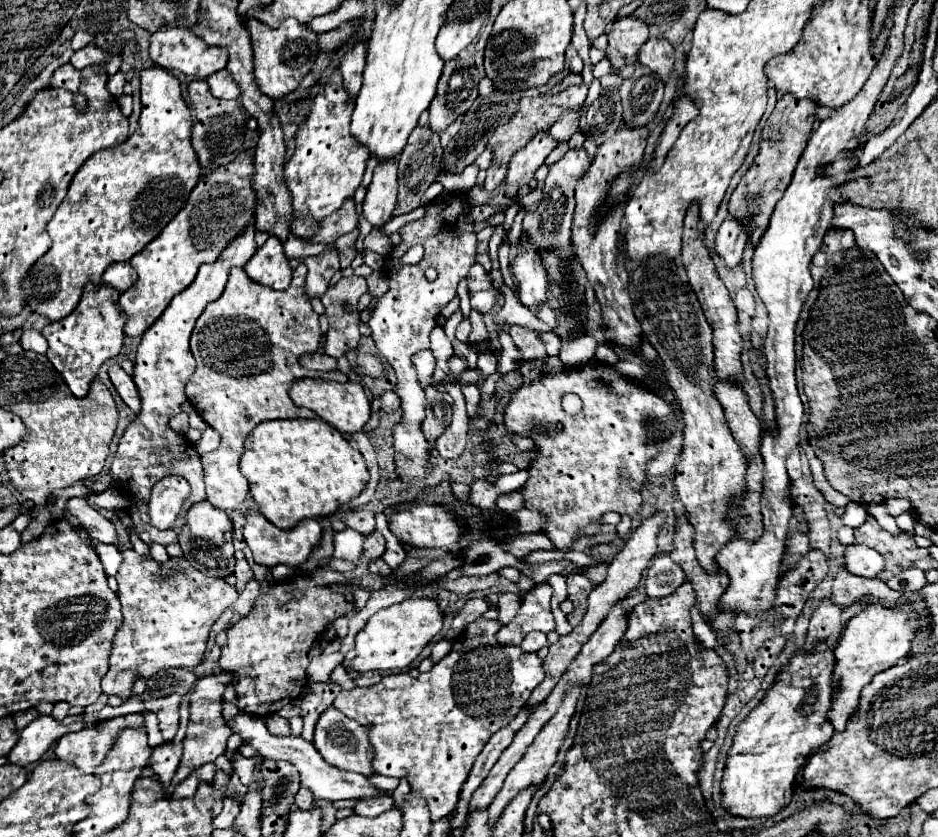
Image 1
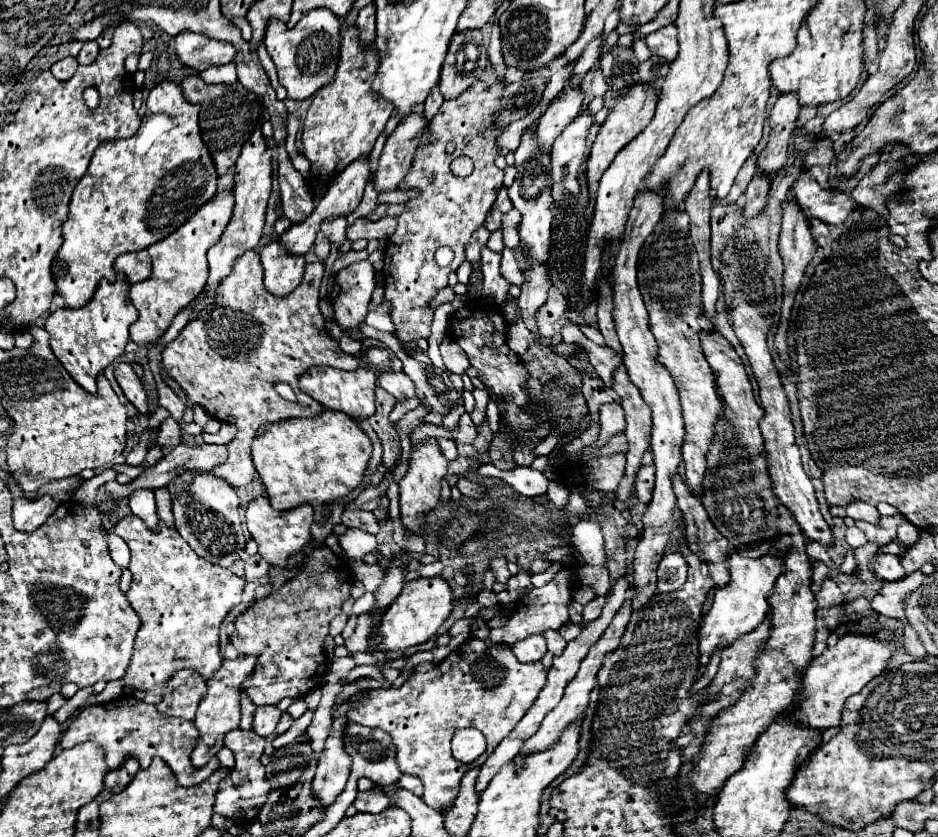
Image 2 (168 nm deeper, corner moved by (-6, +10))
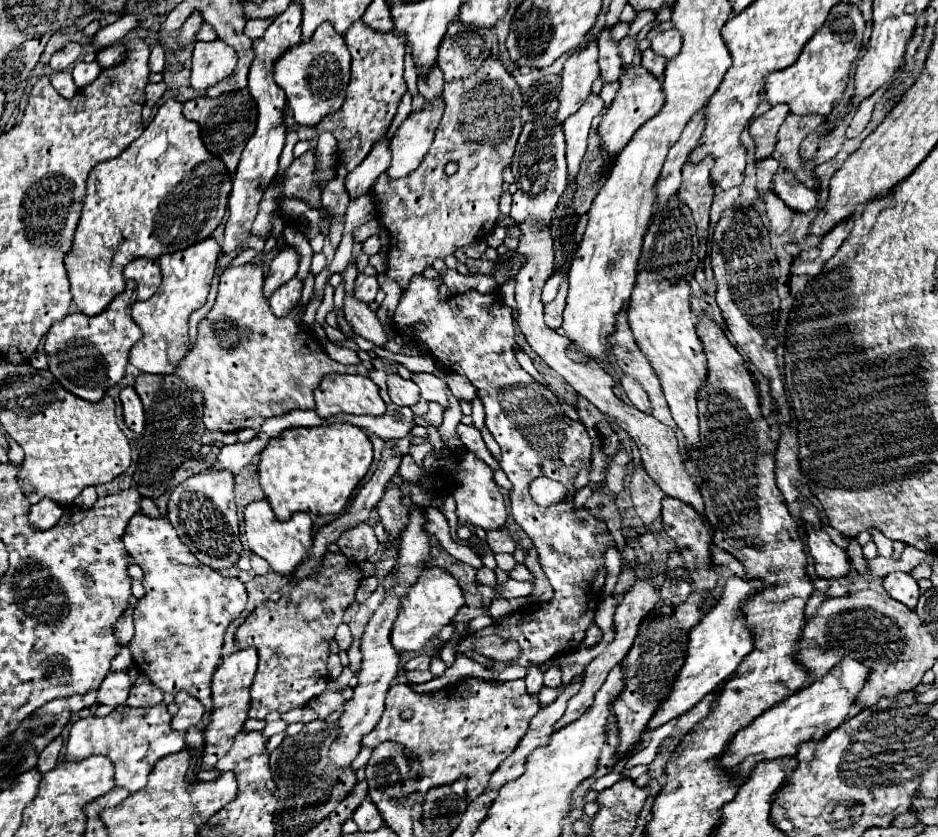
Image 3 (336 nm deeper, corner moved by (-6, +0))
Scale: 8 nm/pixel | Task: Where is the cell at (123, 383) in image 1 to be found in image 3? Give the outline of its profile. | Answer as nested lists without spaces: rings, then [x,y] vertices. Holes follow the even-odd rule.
[[[122,387],[120,401],[122,401],[126,425],[132,431],[142,433],[144,431],[144,411],[142,411],[142,401],[138,399],[138,393],[134,391],[134,387]]]

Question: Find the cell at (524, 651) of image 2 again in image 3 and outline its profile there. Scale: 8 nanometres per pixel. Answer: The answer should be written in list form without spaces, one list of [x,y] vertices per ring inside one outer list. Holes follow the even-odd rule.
[[[530,663],[526,667],[528,675],[524,677],[524,681],[526,681],[526,689],[530,693],[538,693],[540,687],[542,687],[542,669],[540,667],[542,667],[542,663]]]

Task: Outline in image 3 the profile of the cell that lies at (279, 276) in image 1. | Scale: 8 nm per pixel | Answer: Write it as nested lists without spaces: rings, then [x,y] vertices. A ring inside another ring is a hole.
[[[298,277],[290,279],[286,285],[278,287],[272,295],[270,295],[270,307],[272,313],[278,317],[288,315],[300,301],[302,297],[302,281]]]

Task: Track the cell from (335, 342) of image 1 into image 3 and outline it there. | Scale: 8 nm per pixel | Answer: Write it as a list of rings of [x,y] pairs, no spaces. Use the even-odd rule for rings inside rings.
[[[360,273],[360,275],[356,277],[356,281],[354,281],[354,291],[352,291],[352,295],[354,295],[358,301],[368,303],[368,301],[374,301],[378,289],[380,289],[380,287],[378,287],[376,277],[368,277],[368,275]]]

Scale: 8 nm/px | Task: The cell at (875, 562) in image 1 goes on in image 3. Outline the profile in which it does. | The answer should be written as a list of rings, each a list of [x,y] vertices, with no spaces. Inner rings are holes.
[[[902,571],[888,573],[884,577],[884,589],[892,599],[904,603],[910,609],[914,609],[918,603],[920,589],[918,589],[918,583],[910,577],[910,573],[902,573]]]

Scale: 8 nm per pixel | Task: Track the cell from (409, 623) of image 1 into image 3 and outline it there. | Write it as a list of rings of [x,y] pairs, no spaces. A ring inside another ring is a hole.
[[[426,567],[414,587],[408,589],[406,595],[400,597],[400,611],[394,621],[390,641],[396,651],[422,651],[424,645],[434,639],[440,629],[448,623],[452,623],[452,617],[456,611],[464,605],[464,595],[456,583],[456,579],[438,569],[438,567]]]

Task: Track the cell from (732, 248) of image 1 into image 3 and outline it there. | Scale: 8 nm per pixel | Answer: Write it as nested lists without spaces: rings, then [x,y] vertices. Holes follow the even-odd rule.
[[[768,157],[768,159],[762,159],[756,163],[756,189],[758,189],[758,195],[762,197],[764,193],[768,193],[772,189],[772,177],[778,169],[778,161],[774,157]]]

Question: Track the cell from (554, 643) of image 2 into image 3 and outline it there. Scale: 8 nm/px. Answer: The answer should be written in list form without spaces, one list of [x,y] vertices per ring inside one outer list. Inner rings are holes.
[[[552,663],[548,671],[544,673],[544,685],[546,687],[558,687],[562,683],[562,669],[558,663]]]

